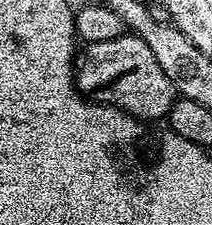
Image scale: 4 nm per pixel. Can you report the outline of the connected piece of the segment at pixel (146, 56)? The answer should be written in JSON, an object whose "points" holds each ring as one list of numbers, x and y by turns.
{"points":[[131,32,119,34,112,40,87,43,75,59,74,81,81,94,96,96,92,94,100,90,101,103,114,105,141,120,163,119,178,97,166,72,162,72,158,60,154,60,154,52,150,52,144,41]]}

